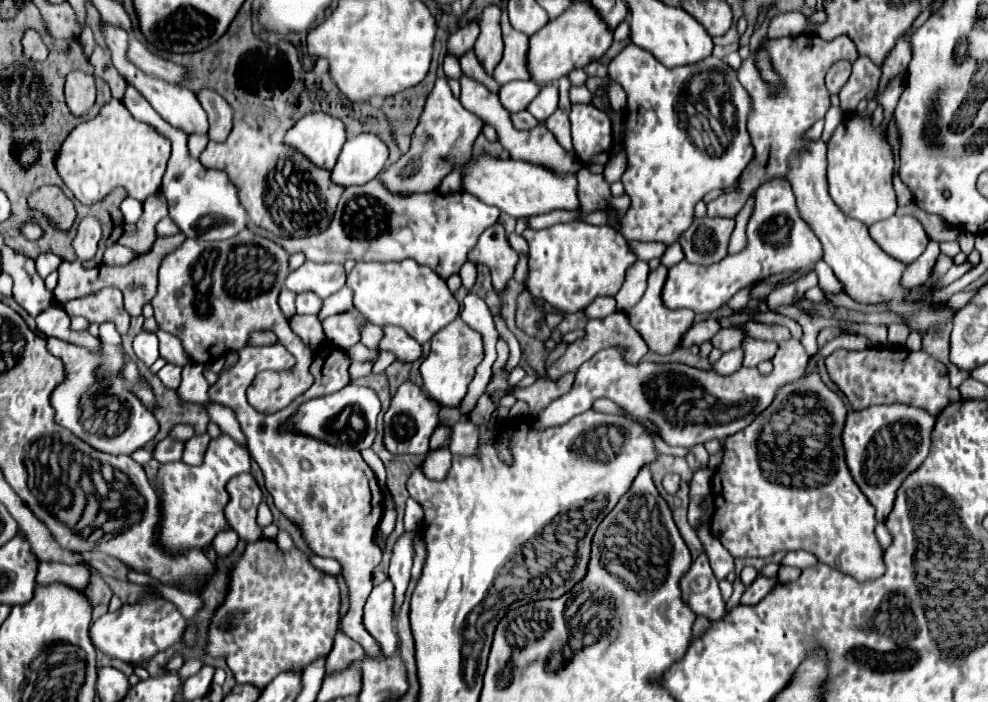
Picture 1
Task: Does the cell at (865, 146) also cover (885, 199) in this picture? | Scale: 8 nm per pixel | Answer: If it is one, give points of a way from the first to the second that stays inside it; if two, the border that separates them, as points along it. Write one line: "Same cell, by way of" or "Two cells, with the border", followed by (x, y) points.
Same cell, by way of (862, 175)

